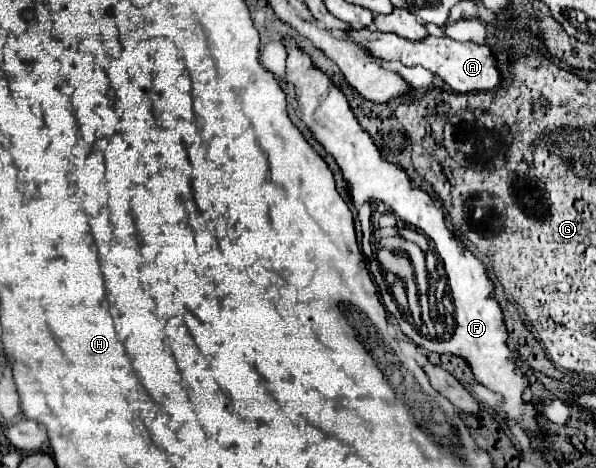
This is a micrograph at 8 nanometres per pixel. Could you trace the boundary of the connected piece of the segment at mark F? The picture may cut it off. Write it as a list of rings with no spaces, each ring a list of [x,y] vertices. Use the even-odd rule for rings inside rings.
[[[285,37],[283,39],[283,47],[287,51],[285,81],[295,87],[301,119],[305,121],[307,129],[311,131],[311,137],[319,145],[323,145],[323,149],[339,165],[343,177],[347,177],[347,187],[349,187],[353,205],[357,209],[358,219],[363,232],[362,252],[367,257],[367,261],[369,261],[369,271],[373,273],[373,279],[375,279],[375,283],[379,287],[383,305],[397,319],[401,331],[411,341],[415,341],[419,347],[425,347],[425,349],[429,349],[433,353],[451,353],[451,355],[457,355],[457,357],[465,359],[469,363],[471,371],[473,371],[475,381],[485,385],[489,391],[501,395],[501,399],[503,399],[501,401],[501,409],[507,415],[507,419],[515,421],[531,441],[545,441],[547,433],[541,431],[537,403],[523,399],[523,393],[529,389],[529,379],[527,379],[527,375],[517,375],[515,353],[507,347],[509,331],[507,331],[505,321],[503,321],[503,309],[501,309],[501,305],[493,297],[493,285],[491,285],[491,279],[487,275],[487,269],[485,269],[483,261],[477,259],[471,251],[467,251],[463,247],[463,243],[447,229],[445,215],[443,215],[441,207],[435,205],[431,195],[421,191],[421,189],[415,189],[411,185],[411,179],[403,171],[403,167],[389,163],[381,155],[381,151],[377,149],[377,145],[373,143],[369,133],[355,119],[355,115],[353,115],[353,111],[351,111],[343,91],[339,91],[339,87],[331,79],[327,79],[327,75],[321,69],[317,69],[311,63],[309,55],[299,49],[297,41],[293,37]],[[375,201],[381,201],[381,203],[389,205],[389,209],[399,219],[403,219],[407,225],[415,227],[417,231],[421,231],[425,237],[429,237],[435,243],[435,251],[437,251],[437,255],[443,261],[443,267],[447,271],[451,299],[453,299],[453,305],[455,305],[455,327],[453,329],[445,329],[445,333],[441,337],[435,337],[435,339],[423,337],[403,317],[397,301],[391,295],[391,289],[389,289],[387,281],[383,279],[381,263],[377,261],[372,248],[373,227],[371,213],[373,213],[373,207],[371,207],[371,203],[375,203]]]

